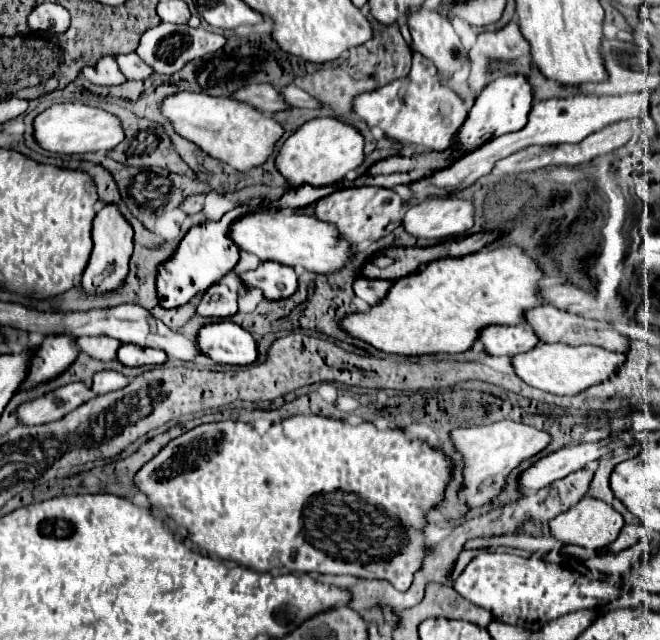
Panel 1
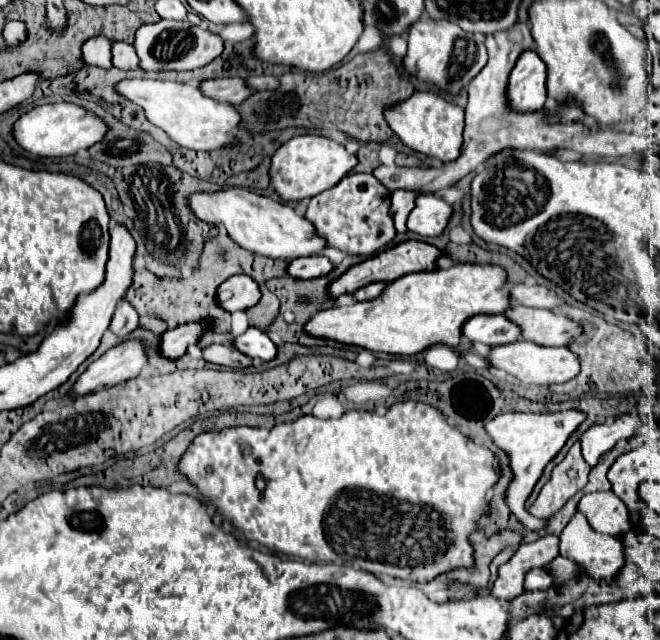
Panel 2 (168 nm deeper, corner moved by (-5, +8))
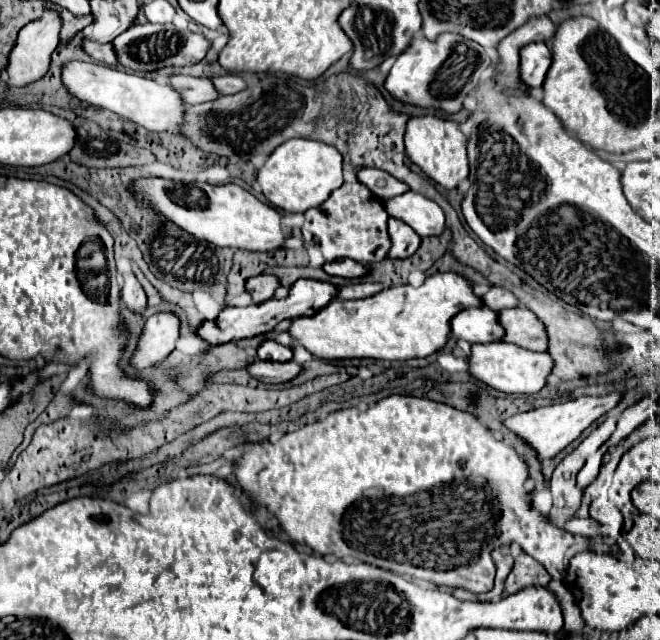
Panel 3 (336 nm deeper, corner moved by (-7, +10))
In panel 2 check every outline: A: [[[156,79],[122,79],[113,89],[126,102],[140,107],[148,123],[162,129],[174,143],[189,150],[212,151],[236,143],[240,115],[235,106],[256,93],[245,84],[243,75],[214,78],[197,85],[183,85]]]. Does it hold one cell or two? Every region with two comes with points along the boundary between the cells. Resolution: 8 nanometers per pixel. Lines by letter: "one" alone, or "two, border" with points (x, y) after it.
A: two, border (200, 87), (203, 94), (217, 101), (231, 103), (234, 106)

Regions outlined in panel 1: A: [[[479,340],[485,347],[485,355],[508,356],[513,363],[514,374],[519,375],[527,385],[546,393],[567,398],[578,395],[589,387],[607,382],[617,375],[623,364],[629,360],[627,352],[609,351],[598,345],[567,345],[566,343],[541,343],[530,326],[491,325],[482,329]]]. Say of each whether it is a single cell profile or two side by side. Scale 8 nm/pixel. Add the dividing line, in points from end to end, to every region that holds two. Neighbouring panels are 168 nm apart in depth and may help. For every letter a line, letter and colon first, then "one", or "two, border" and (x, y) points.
A: two, border (539, 342), (529, 350), (516, 354), (512, 358)

